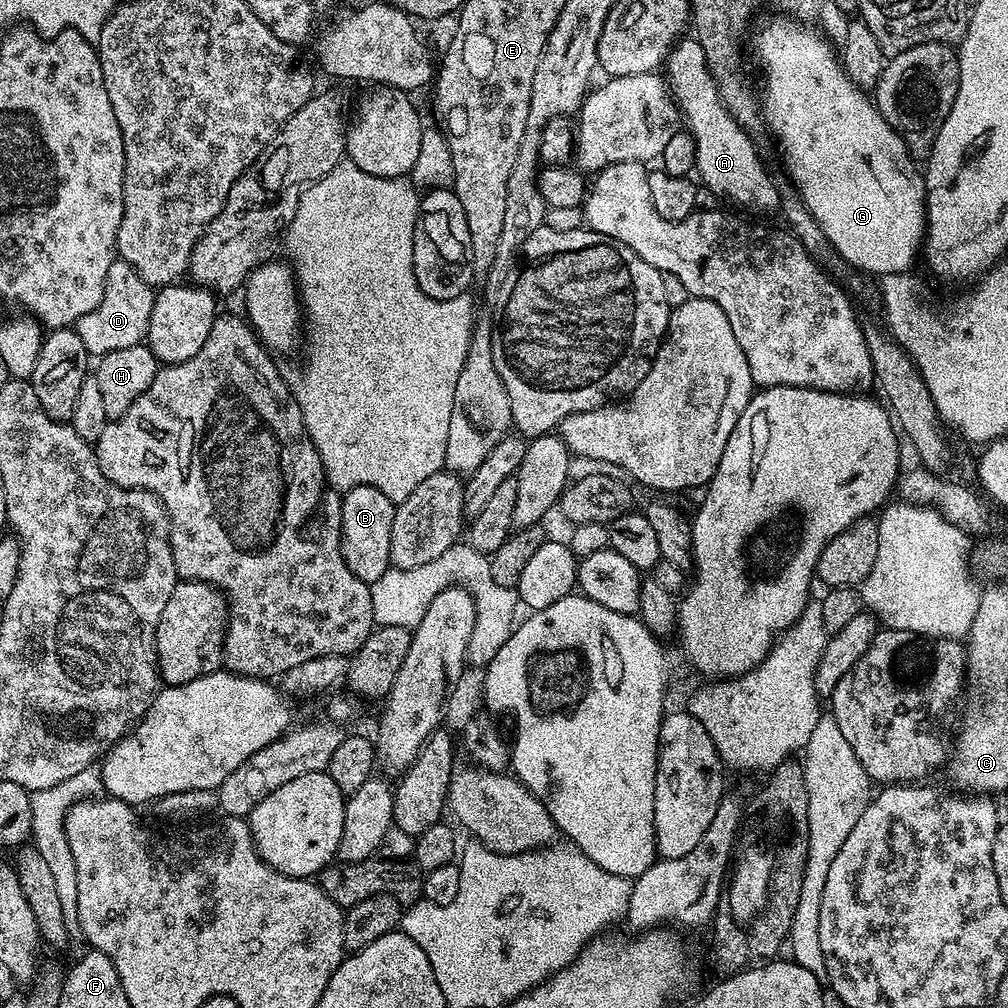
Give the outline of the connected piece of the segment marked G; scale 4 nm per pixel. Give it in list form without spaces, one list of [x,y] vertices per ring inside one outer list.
[[[777,15],[777,20],[772,20],[760,32],[760,37],[756,40],[756,56],[760,59],[760,68],[764,71],[764,96],[762,92],[762,120],[770,131],[776,135],[776,140],[780,143],[780,152],[784,155],[784,168],[788,171],[788,176],[792,179],[792,184],[796,187],[799,203],[807,208],[818,222],[822,234],[826,234],[829,244],[832,245],[833,253],[837,257],[841,256],[848,264],[853,264],[861,273],[876,272],[877,277],[895,272],[909,271],[913,266],[912,263],[918,260],[918,253],[922,248],[924,239],[924,226],[926,223],[926,206],[924,205],[924,177],[917,161],[908,152],[904,145],[904,139],[896,133],[882,118],[882,114],[870,99],[869,93],[860,88],[850,78],[842,67],[841,57],[837,49],[829,44],[827,39],[815,27],[809,26],[804,22],[797,22],[787,15]]]

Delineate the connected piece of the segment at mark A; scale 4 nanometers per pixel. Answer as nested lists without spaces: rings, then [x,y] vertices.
[[[690,36],[678,40],[668,54],[664,70],[673,99],[681,112],[683,125],[695,140],[696,172],[702,178],[701,183],[719,199],[726,198],[748,210],[768,212],[774,209],[780,202],[780,192],[750,140],[751,135],[733,119],[728,108],[725,107],[716,80],[708,69],[705,51],[702,50],[701,44]]]

